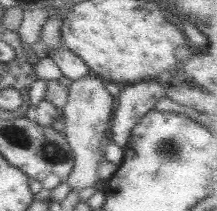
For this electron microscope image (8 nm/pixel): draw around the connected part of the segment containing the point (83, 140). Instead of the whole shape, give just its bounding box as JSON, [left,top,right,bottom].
[62,73,117,190]

